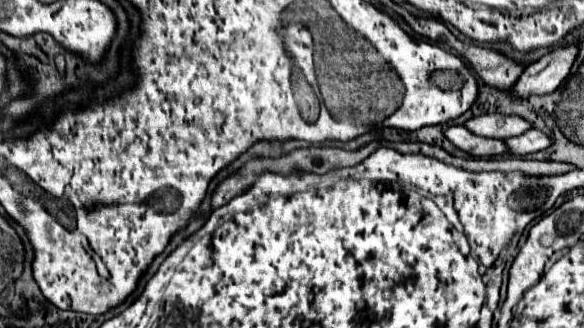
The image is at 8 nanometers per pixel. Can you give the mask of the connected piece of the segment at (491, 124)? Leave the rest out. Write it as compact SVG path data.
M484 114L478 118L470 118L464 122L464 128L468 128L472 134L486 136L486 138L512 138L522 134L530 128L530 124L524 118L518 116L506 116L506 114Z

